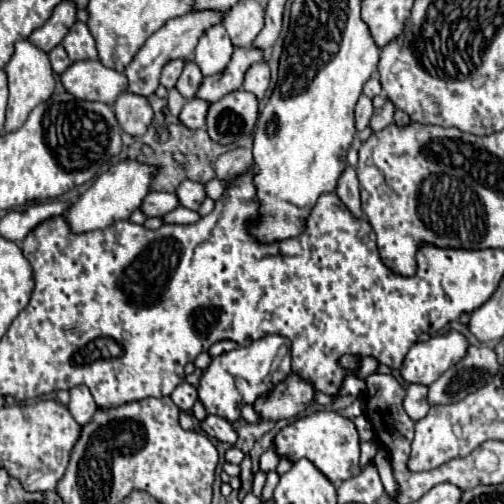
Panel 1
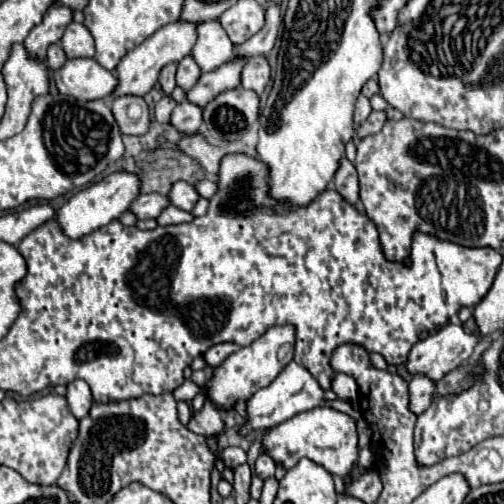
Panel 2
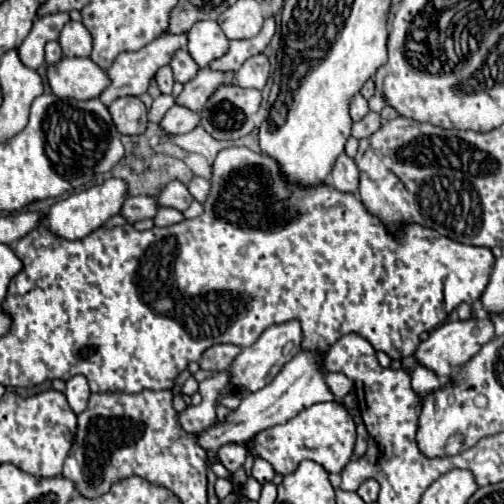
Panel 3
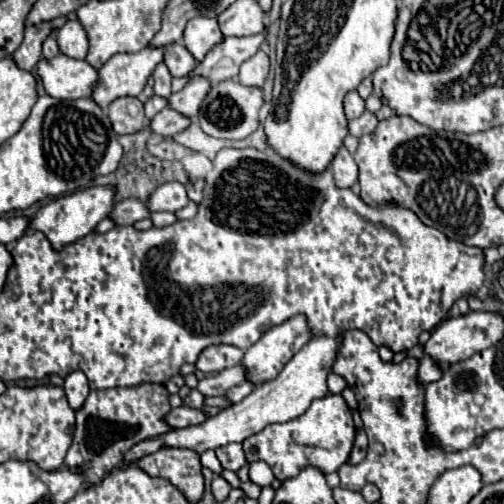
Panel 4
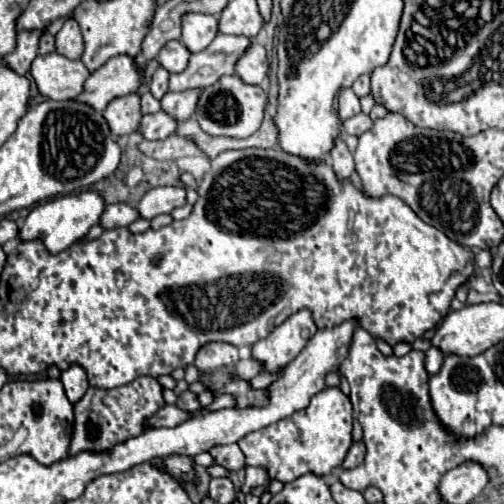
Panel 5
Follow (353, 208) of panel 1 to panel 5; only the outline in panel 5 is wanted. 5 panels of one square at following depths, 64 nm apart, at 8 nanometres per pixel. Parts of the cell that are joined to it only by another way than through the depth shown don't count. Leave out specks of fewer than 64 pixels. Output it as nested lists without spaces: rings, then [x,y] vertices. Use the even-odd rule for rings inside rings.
[[[338,138],[334,142],[334,148],[330,152],[330,160],[332,160],[332,168],[334,172],[338,174],[338,180],[350,180],[350,176],[354,174],[354,160],[352,160],[352,154],[350,150],[346,148],[344,140]]]

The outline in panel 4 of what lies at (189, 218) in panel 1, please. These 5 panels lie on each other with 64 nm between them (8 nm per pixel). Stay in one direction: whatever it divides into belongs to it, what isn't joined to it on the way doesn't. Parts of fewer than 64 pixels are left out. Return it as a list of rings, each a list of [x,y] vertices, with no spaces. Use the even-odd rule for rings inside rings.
[[[154,212],[150,218],[152,218],[154,226],[158,226],[158,228],[162,228],[162,226],[168,226],[168,224],[174,224],[174,222],[178,220],[174,212]]]

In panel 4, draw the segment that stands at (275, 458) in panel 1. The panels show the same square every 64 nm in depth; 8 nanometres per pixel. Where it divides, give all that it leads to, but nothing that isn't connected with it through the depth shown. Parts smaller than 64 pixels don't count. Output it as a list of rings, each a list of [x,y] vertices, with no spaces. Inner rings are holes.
[[[258,460],[258,462],[250,464],[250,480],[254,484],[258,484],[258,486],[268,486],[268,484],[272,484],[274,474],[272,474],[272,470],[270,470],[270,466],[266,462]]]

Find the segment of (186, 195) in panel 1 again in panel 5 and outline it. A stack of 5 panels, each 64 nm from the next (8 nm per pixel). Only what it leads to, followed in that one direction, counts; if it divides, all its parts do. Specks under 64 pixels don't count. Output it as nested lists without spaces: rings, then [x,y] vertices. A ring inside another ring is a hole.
[[[158,186],[150,190],[140,202],[138,202],[138,212],[140,218],[152,220],[158,214],[172,212],[174,208],[180,208],[186,204],[186,190],[182,186]]]

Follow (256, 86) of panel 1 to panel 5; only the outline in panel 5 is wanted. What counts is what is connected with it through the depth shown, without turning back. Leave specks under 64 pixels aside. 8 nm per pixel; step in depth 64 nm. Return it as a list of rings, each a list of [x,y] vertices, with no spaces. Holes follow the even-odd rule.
[[[252,44],[248,52],[236,62],[236,74],[252,86],[260,86],[268,74],[268,58],[266,50],[260,44]]]

